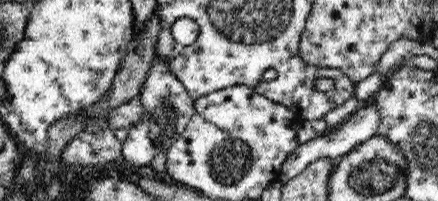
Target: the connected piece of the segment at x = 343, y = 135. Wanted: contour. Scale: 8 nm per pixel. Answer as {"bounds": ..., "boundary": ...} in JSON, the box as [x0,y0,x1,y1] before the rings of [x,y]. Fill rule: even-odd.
{"bounds":[280,104,379,183],"boundary":[[[363,104],[361,109],[356,110],[341,124],[340,129],[329,130],[305,144],[299,144],[299,146],[290,153],[288,157],[286,157],[286,161],[284,161],[280,171],[280,181],[283,183],[293,177],[296,177],[296,175],[298,175],[301,171],[304,171],[304,169],[310,165],[310,162],[313,162],[314,160],[323,157],[336,159],[338,156],[348,153],[348,151],[350,151],[354,146],[360,145],[363,141],[366,141],[374,136],[378,123],[379,117],[375,108],[371,108],[369,105]]]}

